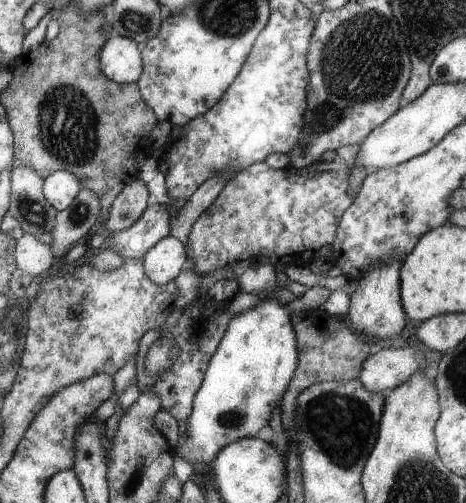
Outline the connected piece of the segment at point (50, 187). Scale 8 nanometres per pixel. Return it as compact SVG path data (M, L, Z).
M68 171L49 174L43 184L48 202L58 212L70 207L82 188L82 181Z

